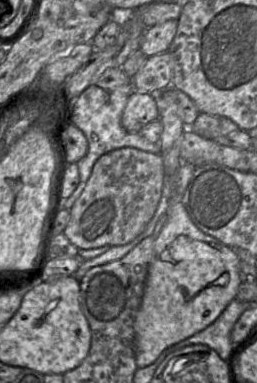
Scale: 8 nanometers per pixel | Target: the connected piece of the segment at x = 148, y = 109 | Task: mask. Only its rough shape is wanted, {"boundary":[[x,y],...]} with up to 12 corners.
{"boundary":[[134,90],[121,124],[139,133],[159,118],[158,97]]}

